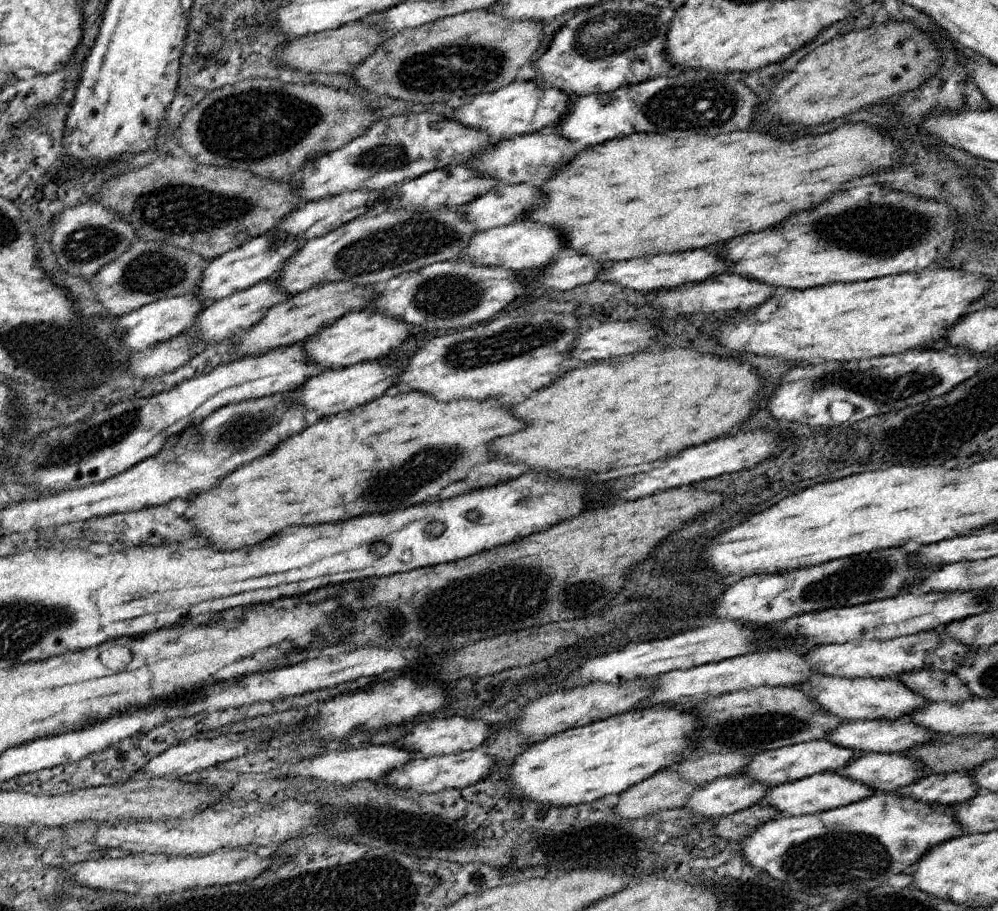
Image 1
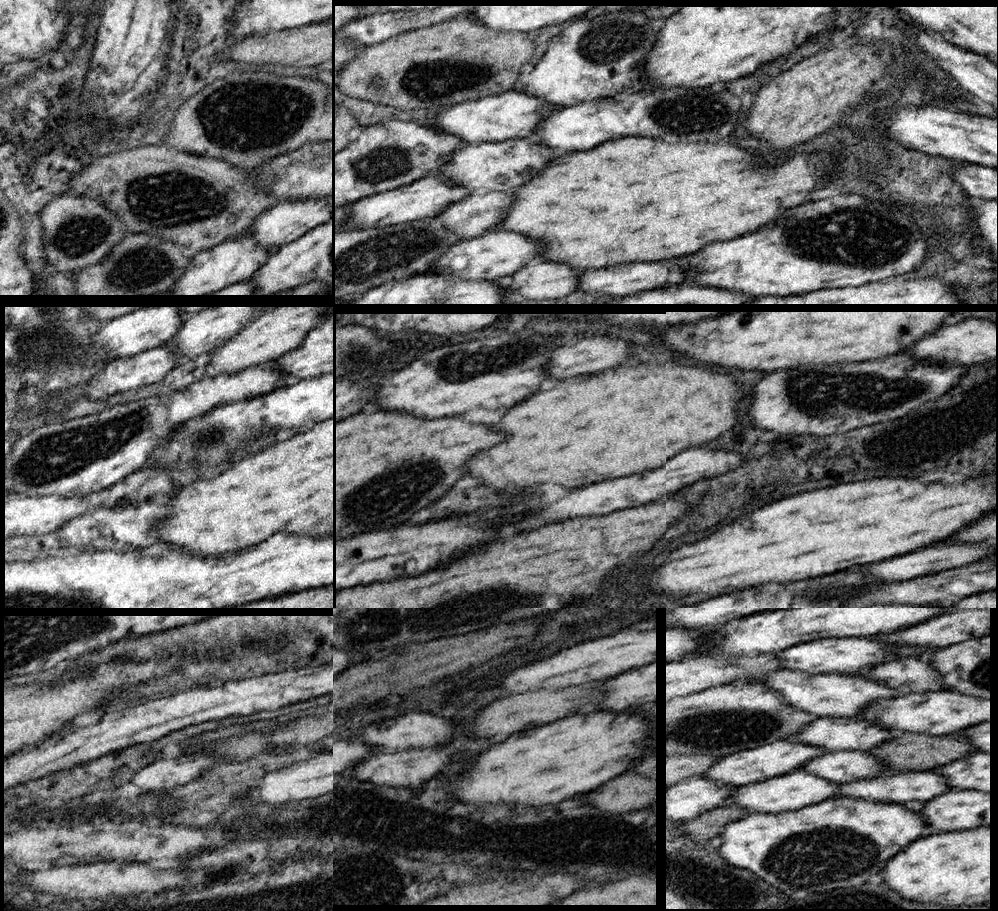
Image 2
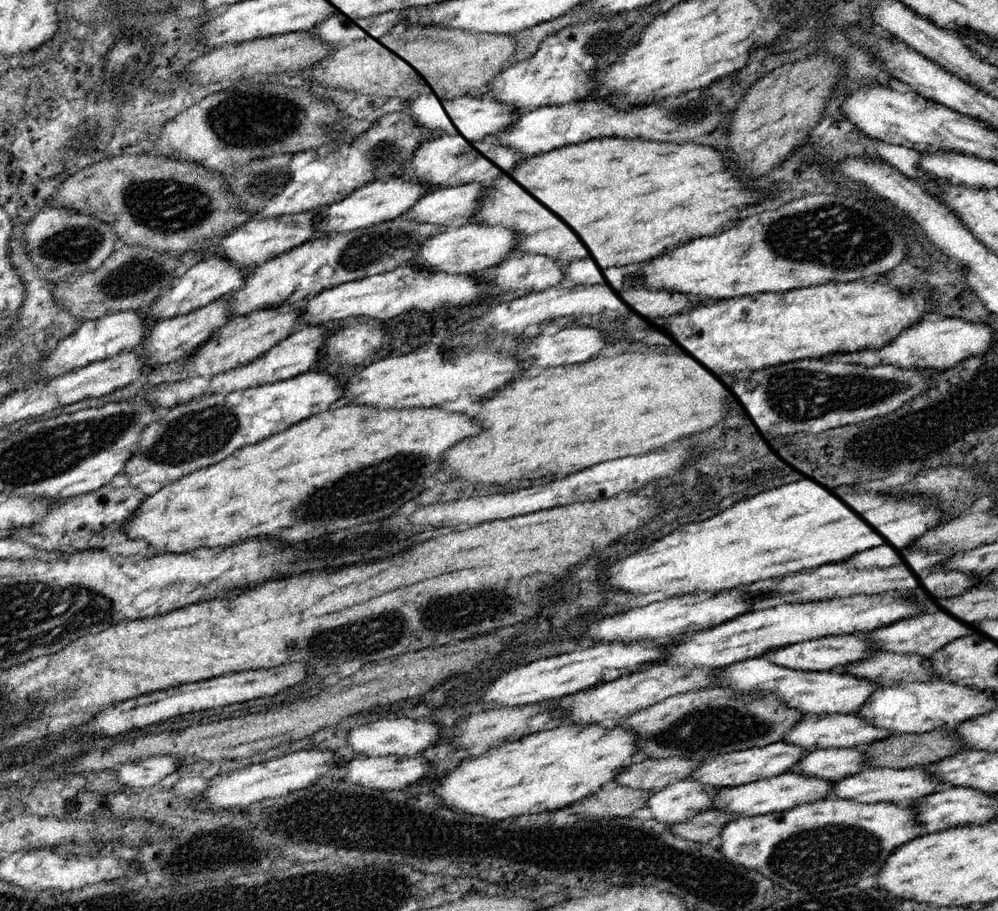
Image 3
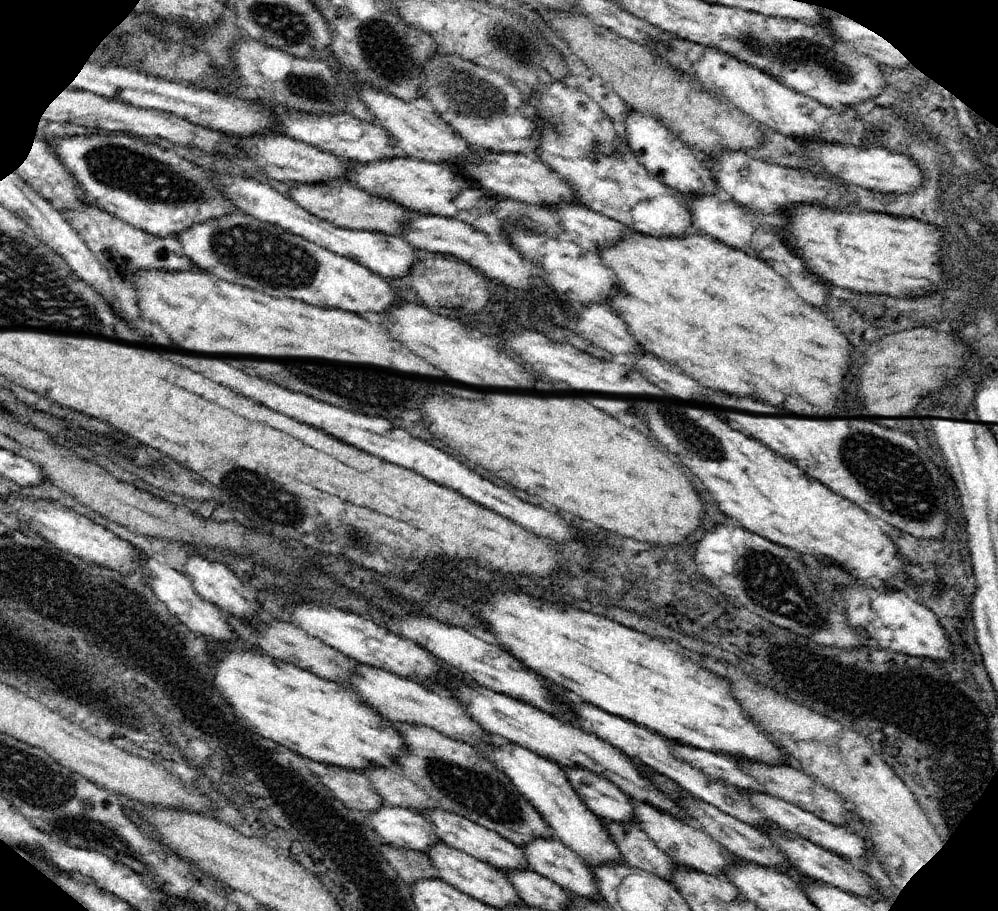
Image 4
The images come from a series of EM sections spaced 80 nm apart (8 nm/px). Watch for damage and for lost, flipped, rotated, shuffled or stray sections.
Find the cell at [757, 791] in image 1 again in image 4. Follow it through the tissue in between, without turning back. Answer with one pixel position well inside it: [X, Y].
[408, 830]

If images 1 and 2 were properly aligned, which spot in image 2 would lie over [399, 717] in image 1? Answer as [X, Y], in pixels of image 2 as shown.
[389, 711]

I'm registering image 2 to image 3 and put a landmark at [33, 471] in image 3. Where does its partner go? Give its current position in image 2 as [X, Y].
[37, 475]

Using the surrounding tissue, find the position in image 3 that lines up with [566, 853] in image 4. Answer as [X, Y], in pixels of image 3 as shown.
[806, 719]

